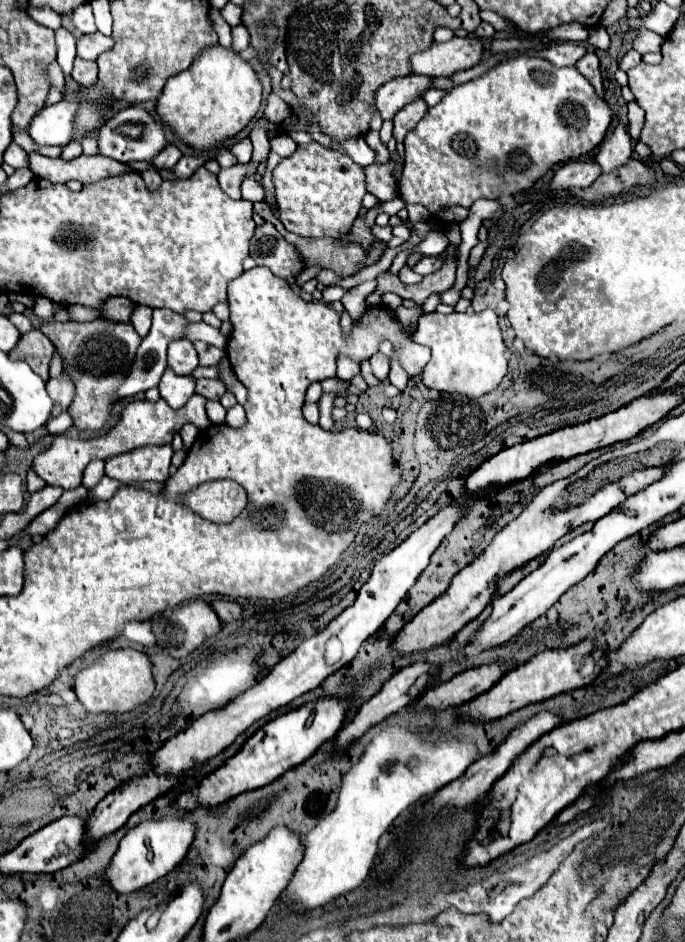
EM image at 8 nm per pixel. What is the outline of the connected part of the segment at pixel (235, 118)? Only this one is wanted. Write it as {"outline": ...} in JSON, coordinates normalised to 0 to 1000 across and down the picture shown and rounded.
{"outline":[[[312,49],[301,51],[274,74],[245,83],[228,106],[228,121],[272,155],[304,159],[356,138],[377,119],[380,106],[382,91],[368,70],[342,53]]]}

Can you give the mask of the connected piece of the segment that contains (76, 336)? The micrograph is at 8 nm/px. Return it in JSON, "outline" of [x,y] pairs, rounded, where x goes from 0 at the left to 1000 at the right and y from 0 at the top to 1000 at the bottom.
{"outline":[[[137,340],[137,342],[64,342],[58,350],[73,359],[91,380],[93,395],[111,412],[111,420],[99,431],[99,439],[114,456],[146,456],[164,437],[164,416],[175,412],[175,403],[187,399],[187,391],[204,367],[204,357],[193,344]]]}

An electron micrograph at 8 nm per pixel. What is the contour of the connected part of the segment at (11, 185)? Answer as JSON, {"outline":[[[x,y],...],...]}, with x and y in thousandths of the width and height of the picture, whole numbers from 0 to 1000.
{"outline":[[[29,178],[29,180],[23,180],[15,189],[12,189],[12,195],[9,195],[9,202],[12,204],[18,204],[18,202],[26,202],[26,200],[32,200],[32,197],[38,197],[44,191],[50,189],[50,185],[41,180],[41,178]]]}

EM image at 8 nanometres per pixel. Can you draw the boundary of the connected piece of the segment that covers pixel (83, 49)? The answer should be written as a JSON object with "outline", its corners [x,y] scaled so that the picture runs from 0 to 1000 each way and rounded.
{"outline":[[[146,34],[131,36],[131,38],[120,38],[114,42],[114,59],[123,64],[140,64],[149,55],[161,53],[164,47],[166,47],[166,42],[146,36]]]}

